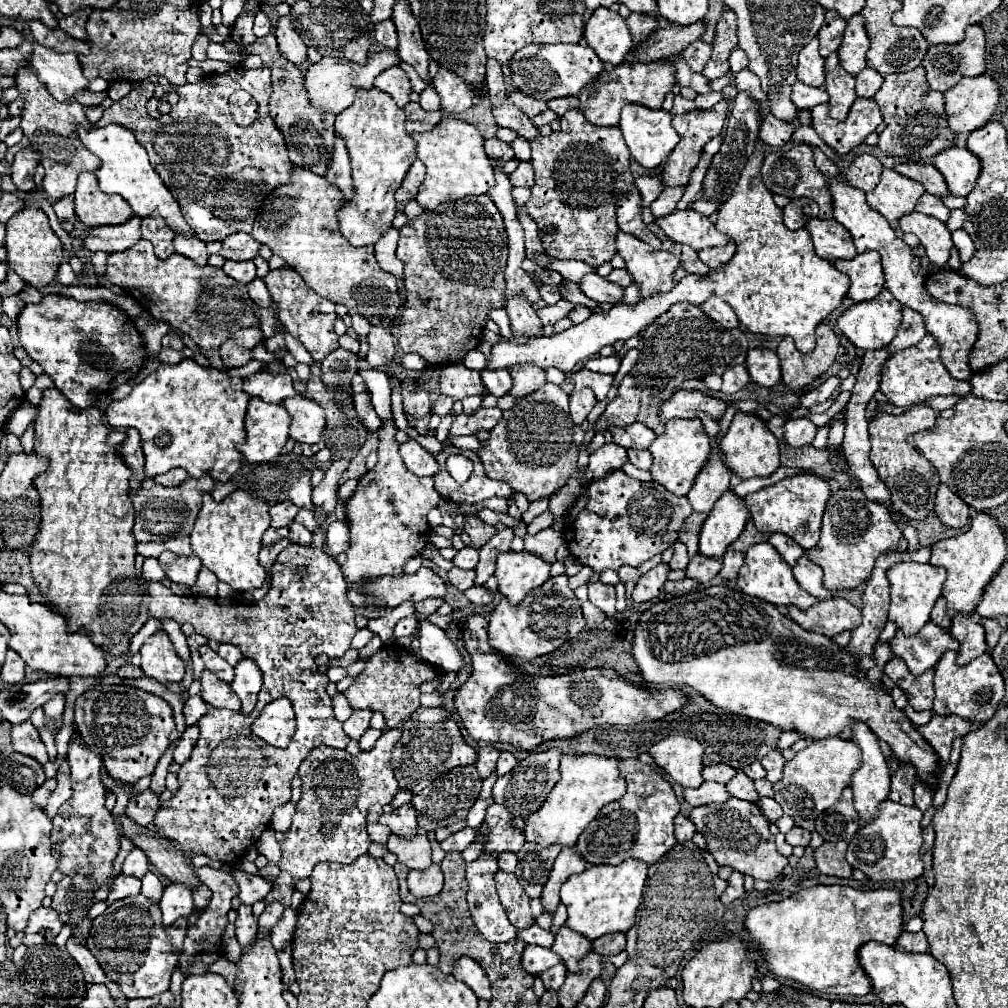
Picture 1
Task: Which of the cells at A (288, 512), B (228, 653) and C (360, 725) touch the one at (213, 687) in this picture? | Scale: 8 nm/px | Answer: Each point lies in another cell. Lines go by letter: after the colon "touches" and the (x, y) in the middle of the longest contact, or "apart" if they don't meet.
A: apart
B: apart
C: apart

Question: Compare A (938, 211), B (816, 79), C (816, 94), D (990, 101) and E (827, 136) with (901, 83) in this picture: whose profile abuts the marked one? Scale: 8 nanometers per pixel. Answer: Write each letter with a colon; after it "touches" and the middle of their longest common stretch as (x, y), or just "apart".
A: apart
B: apart
C: apart
D: touches (946, 117)
E: touches (879, 108)

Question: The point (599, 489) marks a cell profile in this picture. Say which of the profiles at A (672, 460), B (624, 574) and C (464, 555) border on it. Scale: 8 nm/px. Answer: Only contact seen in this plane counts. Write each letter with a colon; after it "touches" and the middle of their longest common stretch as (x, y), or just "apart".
A: touches (668, 489)
B: touches (627, 564)
C: apart

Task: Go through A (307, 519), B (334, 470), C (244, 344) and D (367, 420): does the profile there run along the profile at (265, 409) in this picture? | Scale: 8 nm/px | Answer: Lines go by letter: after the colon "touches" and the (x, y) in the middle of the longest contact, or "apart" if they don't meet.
A: apart
B: apart
C: apart
D: apart

